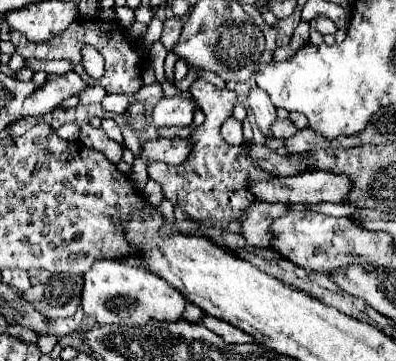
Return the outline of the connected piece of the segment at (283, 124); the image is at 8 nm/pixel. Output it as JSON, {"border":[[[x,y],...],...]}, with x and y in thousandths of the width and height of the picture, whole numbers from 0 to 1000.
{"border":[[[702,330],[692,341],[692,352],[687,352],[687,374],[697,385],[727,385],[727,380],[737,380],[747,368],[753,368],[753,352],[732,330]]]}

